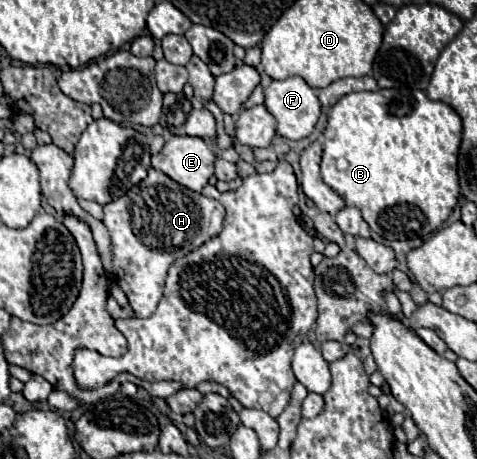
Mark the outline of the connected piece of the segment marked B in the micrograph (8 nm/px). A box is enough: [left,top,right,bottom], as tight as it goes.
[321,90,461,240]

